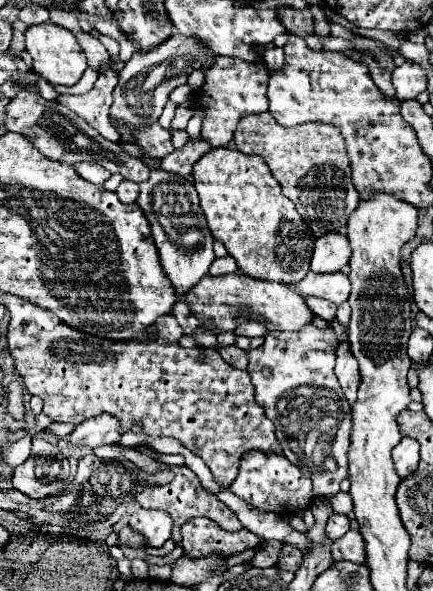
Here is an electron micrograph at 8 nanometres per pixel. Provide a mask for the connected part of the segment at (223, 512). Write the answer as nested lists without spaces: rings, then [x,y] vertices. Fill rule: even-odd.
[[[167,466],[169,470],[175,470],[175,478],[169,482],[169,484],[165,484],[165,486],[153,486],[153,488],[145,488],[141,494],[137,494],[135,498],[139,500],[139,504],[143,506],[143,508],[161,508],[161,510],[167,510],[169,514],[171,514],[171,518],[173,518],[173,540],[179,544],[181,542],[181,526],[189,520],[189,518],[197,518],[197,516],[205,516],[205,518],[209,518],[209,520],[213,520],[215,524],[219,524],[223,530],[227,530],[227,532],[237,532],[237,530],[241,530],[243,526],[241,526],[241,522],[239,522],[239,518],[237,518],[237,514],[229,508],[229,506],[225,506],[223,502],[219,502],[211,492],[207,492],[203,486],[201,486],[201,482],[199,482],[199,478],[197,478],[197,474],[191,470],[191,468],[187,468],[187,466]]]

